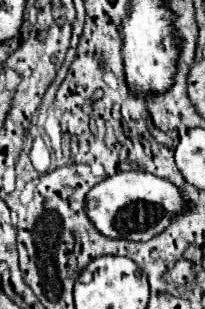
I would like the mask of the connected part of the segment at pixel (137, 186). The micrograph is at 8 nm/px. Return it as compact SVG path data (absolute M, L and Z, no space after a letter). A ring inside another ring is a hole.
M128 171L106 177L88 191L84 201L84 211L100 235L130 241L148 241L162 233L170 219L182 209L186 209L186 203L182 201L178 187L144 171Z

